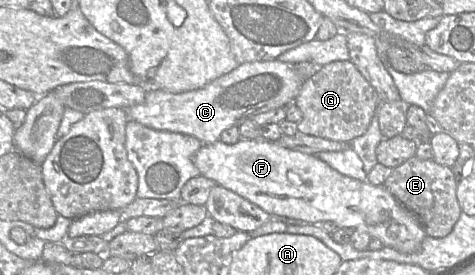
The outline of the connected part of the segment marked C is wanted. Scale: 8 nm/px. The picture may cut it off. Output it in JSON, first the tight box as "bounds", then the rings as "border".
{"bounds":[127,60,304,143],"border":[[[280,60],[241,63],[236,69],[222,75],[207,85],[190,91],[173,93],[166,90],[147,89],[145,100],[127,110],[129,120],[134,120],[151,129],[191,135],[202,143],[220,140],[222,132],[232,126],[239,126],[245,119],[272,109],[294,103],[304,80],[298,74],[295,64]]]}

